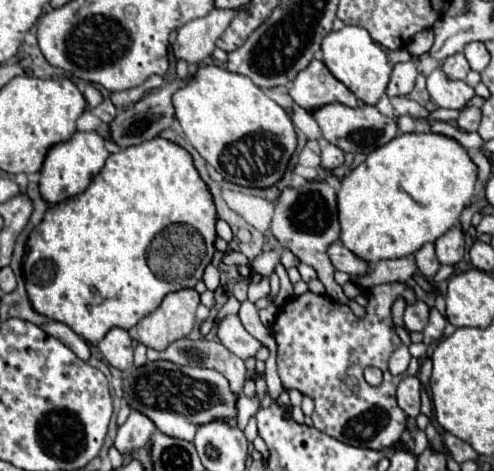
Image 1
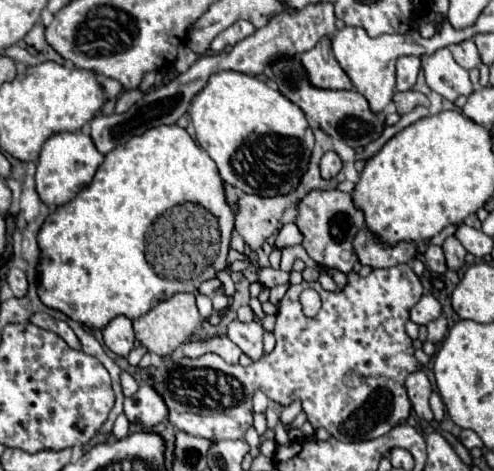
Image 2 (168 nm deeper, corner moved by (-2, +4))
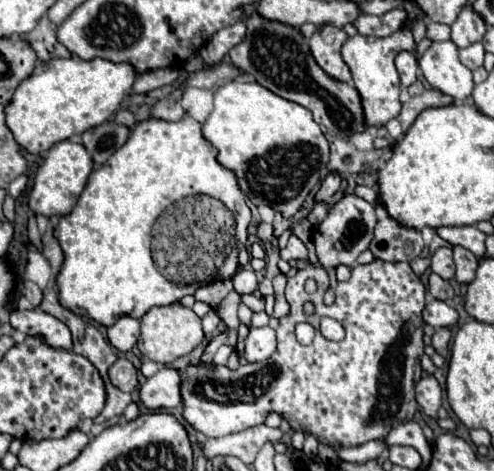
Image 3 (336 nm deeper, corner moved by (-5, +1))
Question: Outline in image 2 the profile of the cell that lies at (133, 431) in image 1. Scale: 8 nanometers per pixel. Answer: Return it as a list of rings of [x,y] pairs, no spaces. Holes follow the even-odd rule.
[[[149,384],[141,386],[135,396],[125,398],[125,416],[129,422],[139,422],[141,428],[153,428],[167,420],[167,406]]]

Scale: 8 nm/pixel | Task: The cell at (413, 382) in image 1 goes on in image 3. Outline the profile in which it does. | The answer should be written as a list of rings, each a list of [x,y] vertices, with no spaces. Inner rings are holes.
[[[426,375],[424,379],[420,379],[420,383],[416,385],[416,401],[428,417],[436,417],[442,403],[442,389],[434,375]]]

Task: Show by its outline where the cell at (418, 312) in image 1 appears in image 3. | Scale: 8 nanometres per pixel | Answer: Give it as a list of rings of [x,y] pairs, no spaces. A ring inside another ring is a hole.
[[[430,301],[426,307],[424,307],[424,321],[432,327],[452,327],[456,321],[458,321],[458,311],[454,307],[450,307],[448,303],[444,301]]]

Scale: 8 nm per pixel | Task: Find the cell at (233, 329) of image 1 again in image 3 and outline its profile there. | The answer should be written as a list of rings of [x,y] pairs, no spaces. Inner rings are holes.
[[[250,327],[250,335],[246,339],[246,361],[258,363],[266,361],[276,351],[276,333],[270,327]]]

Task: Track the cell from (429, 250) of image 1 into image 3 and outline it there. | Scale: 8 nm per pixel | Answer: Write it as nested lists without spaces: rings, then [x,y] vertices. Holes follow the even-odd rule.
[[[440,247],[434,255],[432,255],[432,263],[430,263],[432,271],[436,275],[440,275],[442,279],[452,279],[454,277],[454,261],[452,261],[452,247]]]

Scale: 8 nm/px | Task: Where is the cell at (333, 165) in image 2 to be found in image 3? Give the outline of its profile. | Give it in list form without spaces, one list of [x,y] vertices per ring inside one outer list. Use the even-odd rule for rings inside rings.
[[[330,173],[330,175],[322,181],[318,193],[314,195],[314,203],[322,203],[322,201],[330,199],[338,189],[340,189],[340,175],[338,175],[338,173]]]

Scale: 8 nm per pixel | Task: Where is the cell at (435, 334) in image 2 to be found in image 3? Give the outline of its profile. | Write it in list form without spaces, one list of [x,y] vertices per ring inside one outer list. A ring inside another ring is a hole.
[[[436,329],[434,337],[432,337],[432,347],[436,349],[436,353],[440,353],[442,357],[448,355],[448,345],[450,345],[450,329]]]

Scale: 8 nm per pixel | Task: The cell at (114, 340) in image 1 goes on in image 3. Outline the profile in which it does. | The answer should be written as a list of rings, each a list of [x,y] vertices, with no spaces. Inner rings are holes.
[[[124,315],[120,317],[112,327],[108,327],[108,339],[110,343],[120,351],[130,351],[140,337],[140,321]]]

